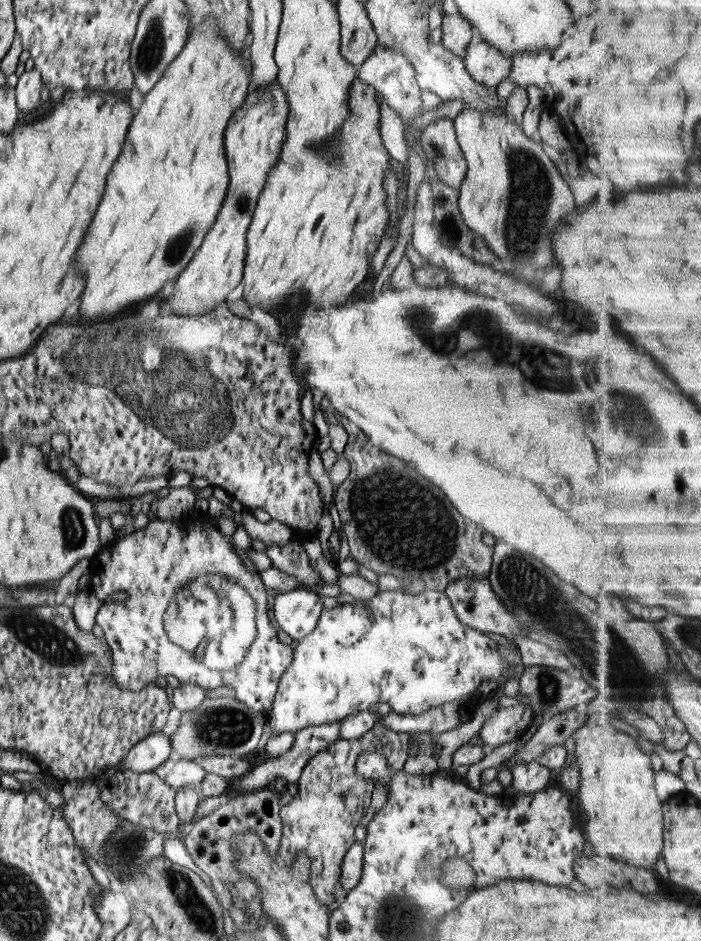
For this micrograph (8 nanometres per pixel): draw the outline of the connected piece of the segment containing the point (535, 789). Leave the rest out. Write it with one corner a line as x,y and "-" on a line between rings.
537,760
528,763
511,764
512,781
511,785
522,792
538,794
548,788
548,782
552,778
550,769
542,766

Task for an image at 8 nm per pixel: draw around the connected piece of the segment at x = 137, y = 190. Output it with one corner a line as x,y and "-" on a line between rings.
206,17
190,29
180,54
167,66
162,78
143,95
143,102
132,122
120,156
106,180
106,192
92,217
78,252
78,268
88,276
80,302
80,316
96,320
104,314
124,312
149,301
166,282
188,266
216,222
228,191
227,156
224,135
228,121
240,108
251,86
252,69
246,49
237,53
219,33
217,20

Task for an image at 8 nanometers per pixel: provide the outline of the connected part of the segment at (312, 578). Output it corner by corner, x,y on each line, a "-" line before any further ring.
291,541
285,545
267,545
265,553
274,567
294,575
308,590
315,590
320,583
324,583
312,569
302,544

